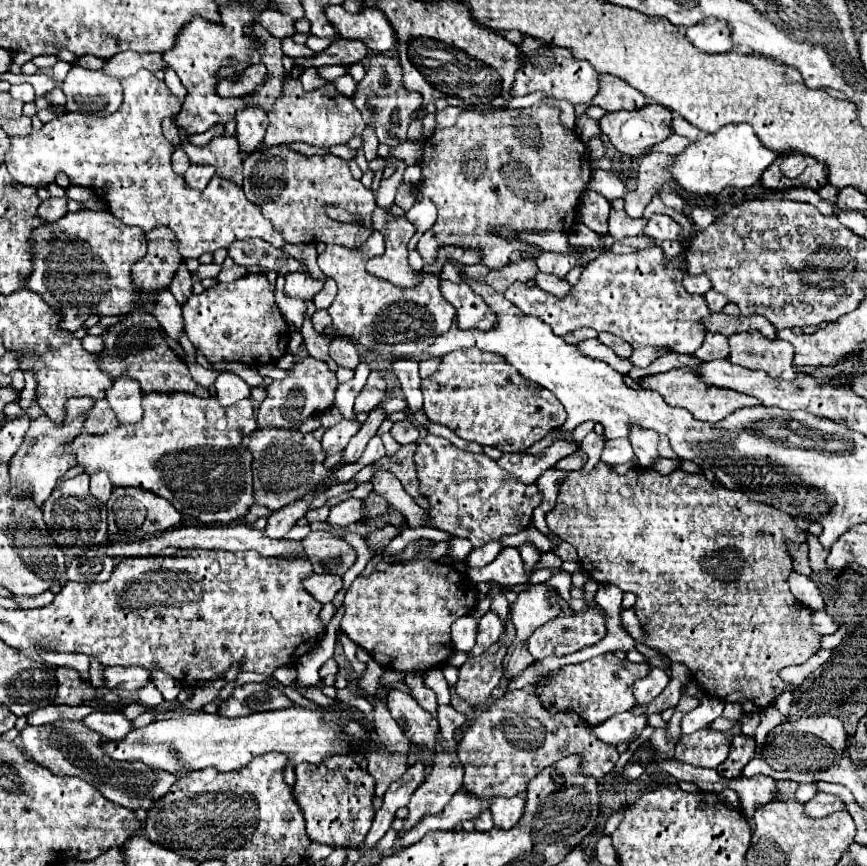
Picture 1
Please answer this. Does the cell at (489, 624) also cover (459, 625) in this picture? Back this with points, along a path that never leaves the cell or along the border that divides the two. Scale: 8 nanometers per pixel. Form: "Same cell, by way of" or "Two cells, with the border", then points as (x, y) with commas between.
Two cells, with the border (468, 653), (475, 646), (475, 641), (477, 638), (479, 628), (479, 620)

